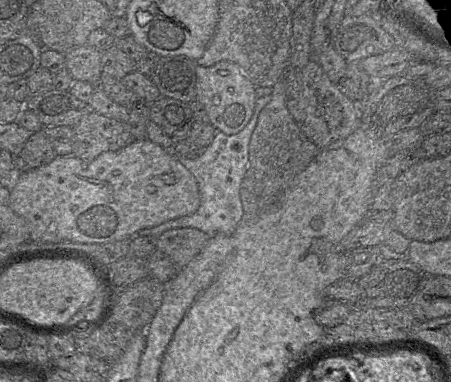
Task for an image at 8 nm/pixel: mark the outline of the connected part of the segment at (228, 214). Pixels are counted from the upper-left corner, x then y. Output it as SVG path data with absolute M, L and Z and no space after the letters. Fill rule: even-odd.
M271 96L257 98L253 115L244 129L234 135L217 132L212 142L204 149L199 158L186 159L177 157L178 161L193 175L198 184L200 193L199 208L191 215L172 219L154 227L141 229L136 233L136 236L158 237L163 232L175 228L196 228L208 236L217 234L231 235L235 231L243 220L240 186L247 171L250 139L256 127L259 113L270 100Z

